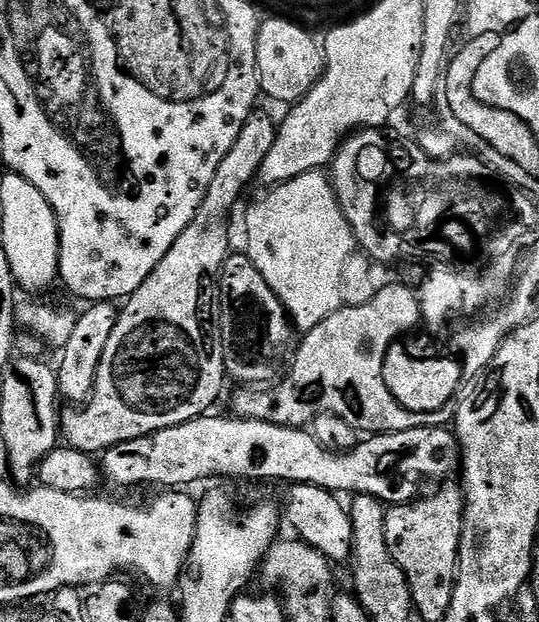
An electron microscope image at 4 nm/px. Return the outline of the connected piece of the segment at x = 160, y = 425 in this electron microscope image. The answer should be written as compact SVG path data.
M251 114L250 120L240 129L236 145L232 145L232 149L228 149L228 157L220 161L220 169L216 169L216 177L212 177L208 184L208 193L204 193L204 201L196 218L188 229L184 229L184 233L180 233L180 237L176 237L172 249L164 253L164 261L156 265L148 281L144 281L144 285L140 285L140 289L136 289L136 293L121 304L116 329L112 329L112 337L108 337L108 345L104 348L104 357L100 357L93 395L81 409L61 412L61 438L76 450L94 457L124 441L155 435L160 429L175 427L207 414L213 408L210 406L221 397L222 386L228 383L224 353L221 349L209 351L206 348L198 306L202 303L202 283L213 284L222 274L224 261L232 253L226 211L232 210L238 198L245 193L246 186L257 180L260 165L264 165L264 157L268 157L272 141L276 141L278 128L275 120L258 114Z

